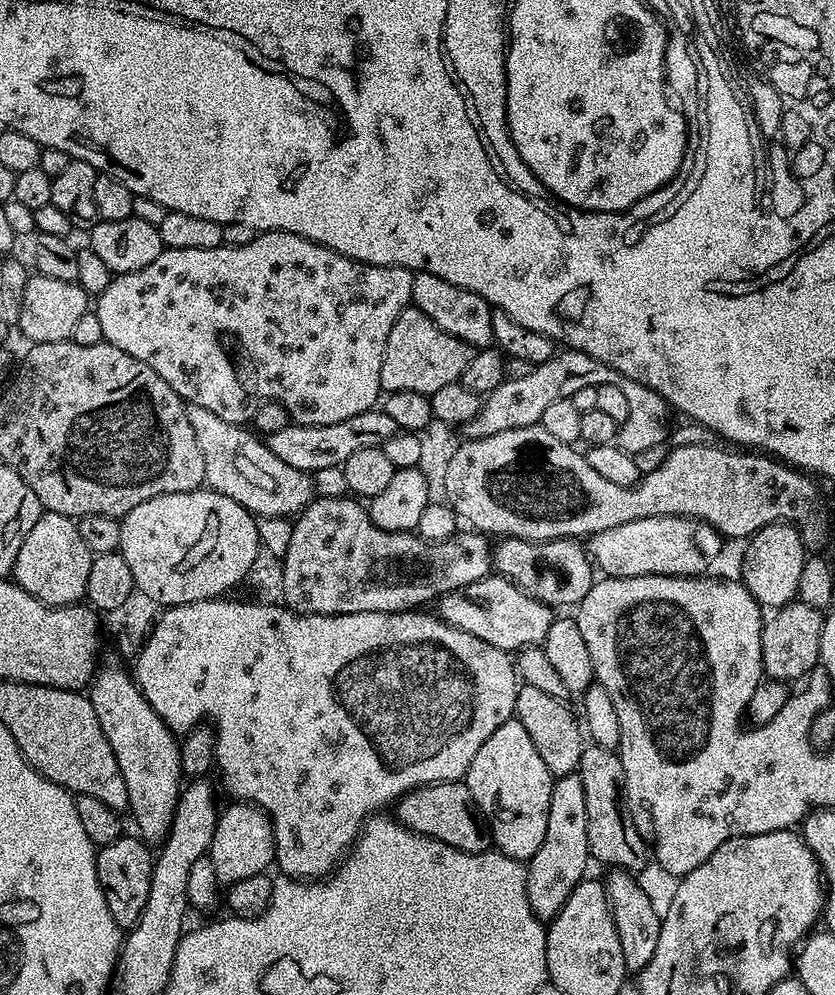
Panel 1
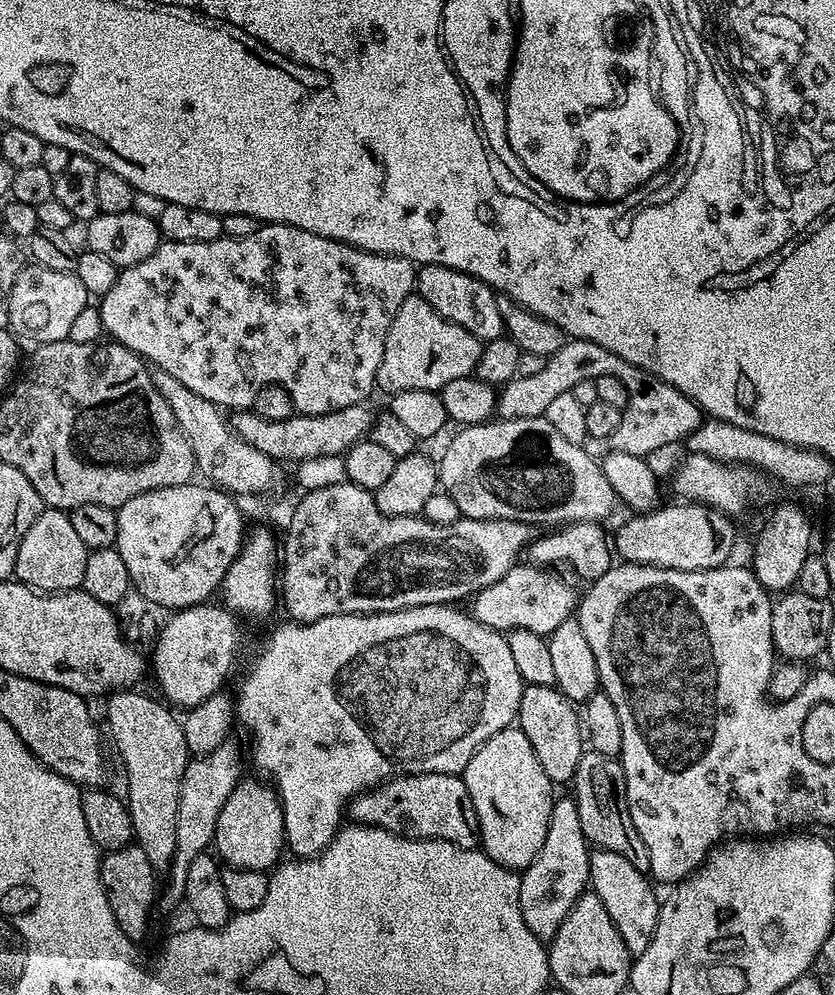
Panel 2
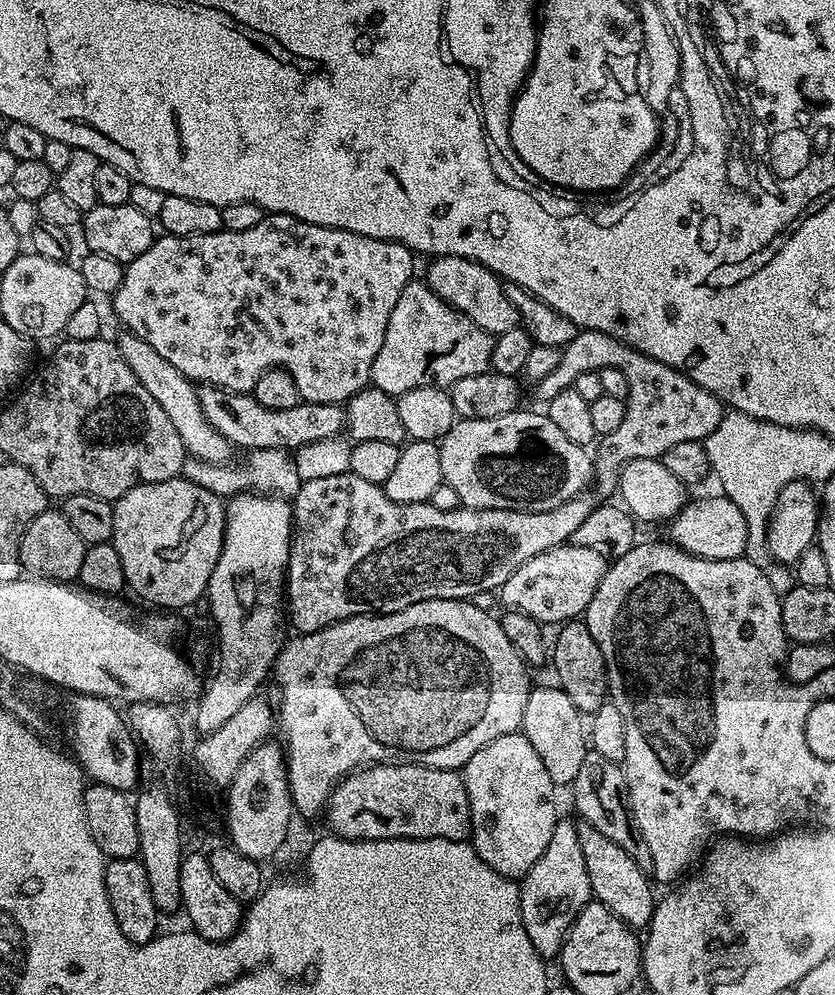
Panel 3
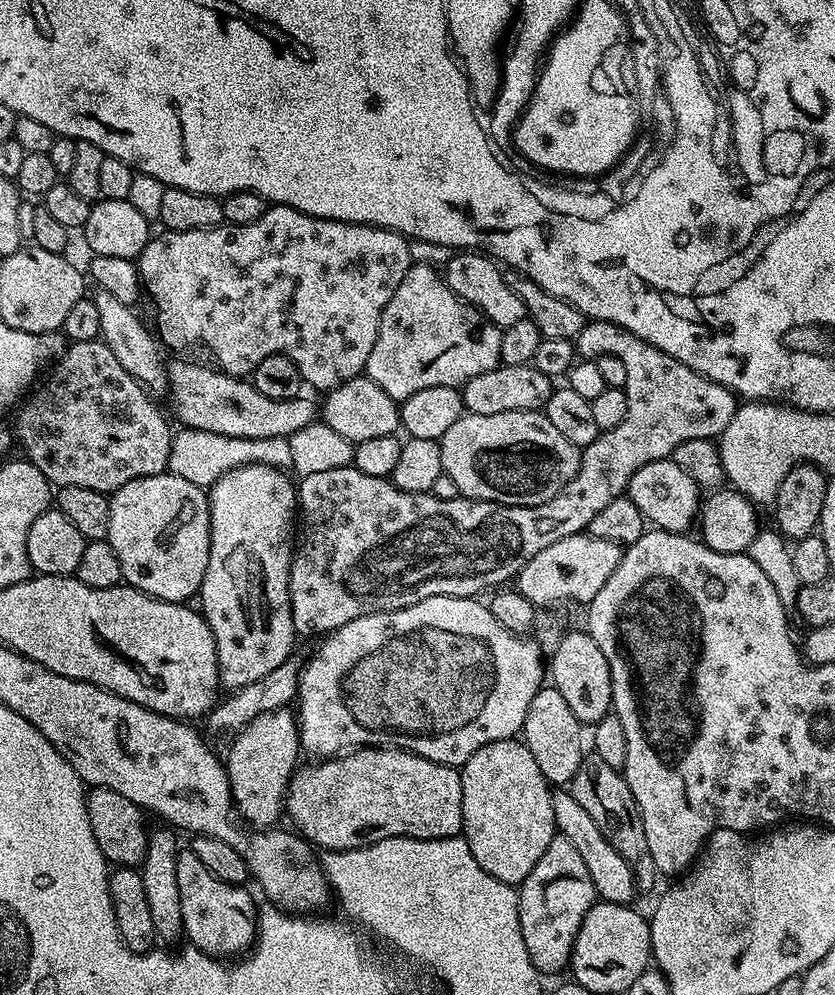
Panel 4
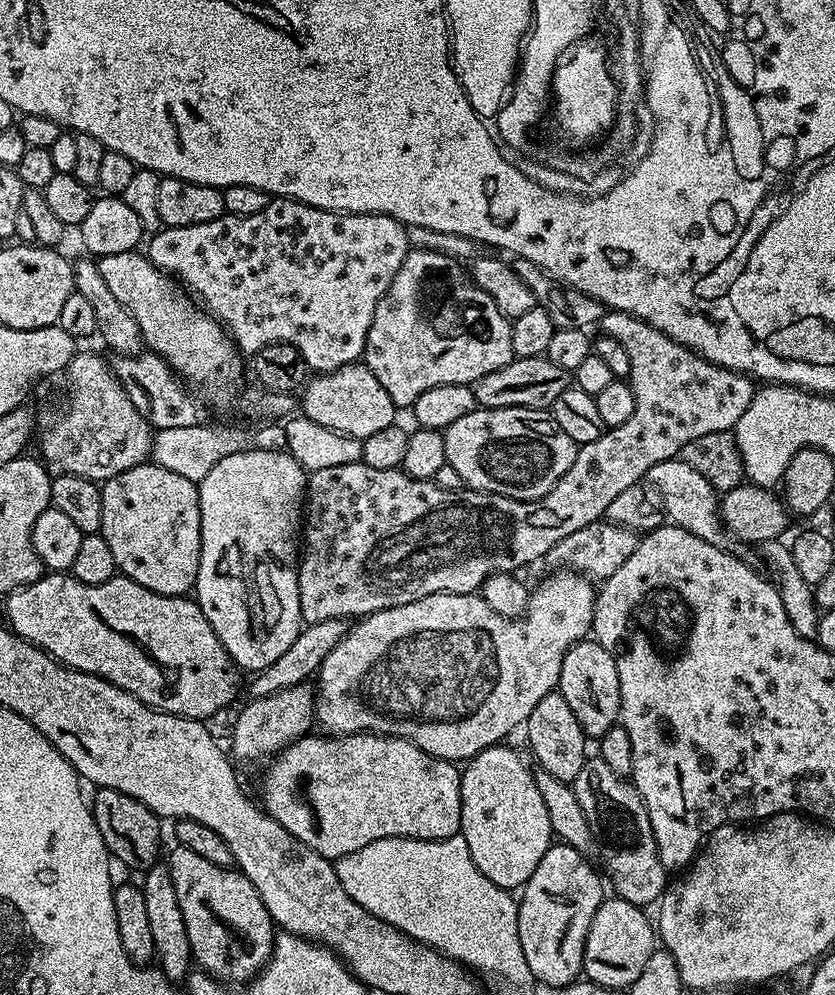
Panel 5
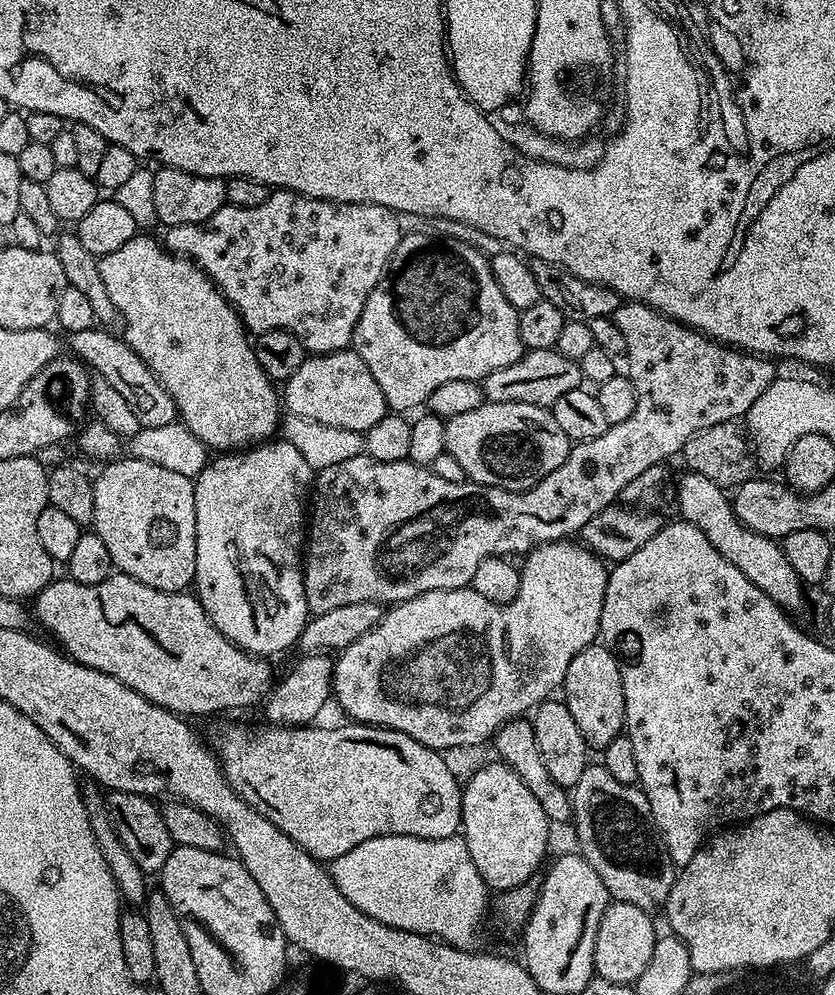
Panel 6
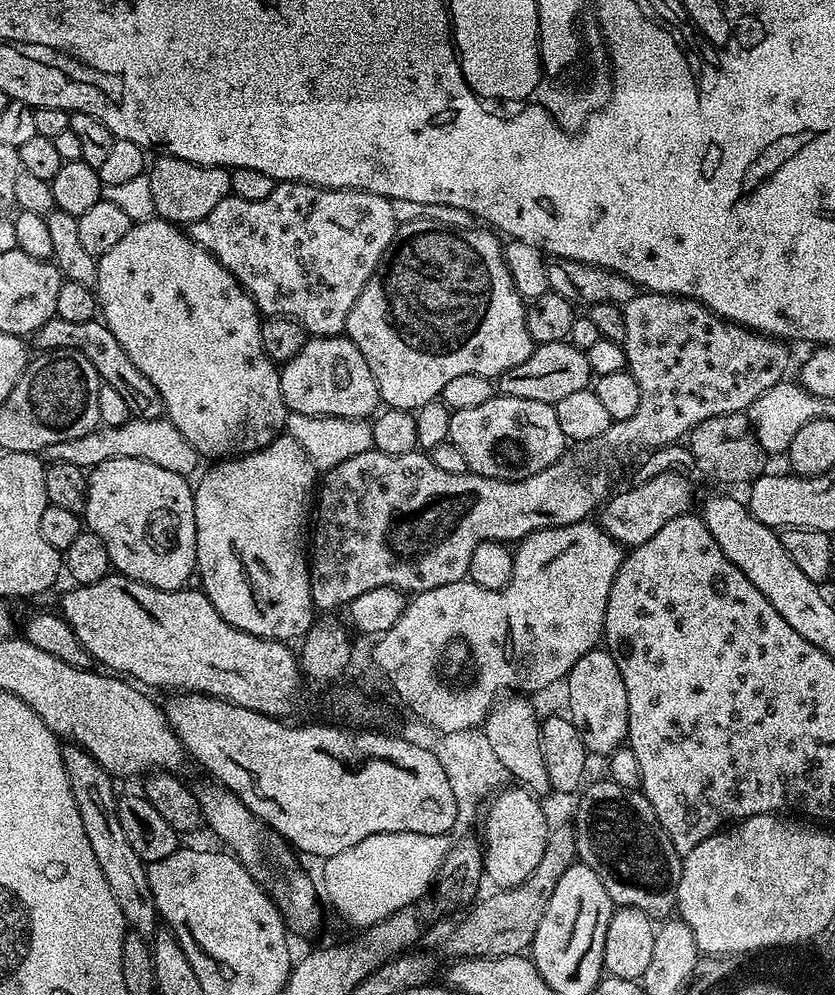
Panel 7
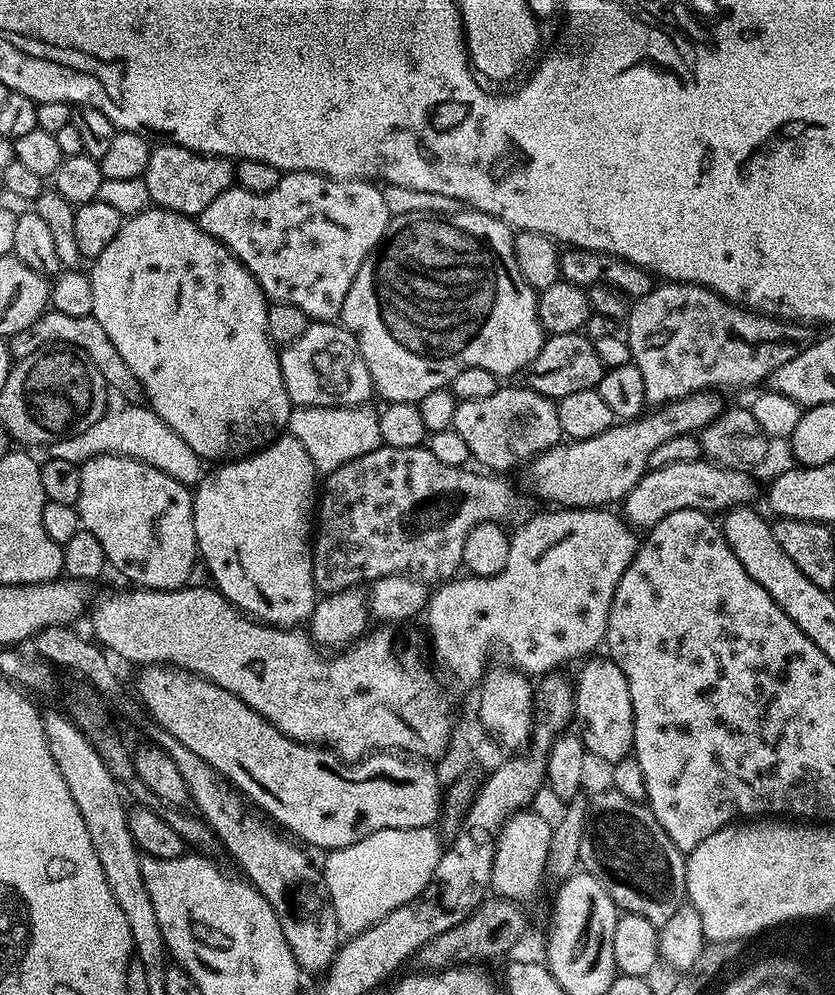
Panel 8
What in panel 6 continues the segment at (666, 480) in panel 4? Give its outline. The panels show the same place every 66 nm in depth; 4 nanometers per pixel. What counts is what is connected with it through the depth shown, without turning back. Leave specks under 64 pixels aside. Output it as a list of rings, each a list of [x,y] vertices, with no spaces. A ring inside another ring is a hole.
[[[689,470],[684,474],[676,488],[679,515],[698,526],[698,530],[702,530],[706,538],[710,538],[710,546],[714,546],[714,550],[718,550],[718,554],[722,554],[726,562],[738,566],[738,570],[742,570],[742,574],[746,574],[746,578],[750,578],[750,582],[754,582],[754,586],[758,586],[762,594],[766,594],[778,607],[796,614],[804,604],[806,585],[798,578],[798,574],[794,574],[794,566],[786,562],[783,547],[773,537],[758,534],[741,524],[734,514],[732,501],[725,489],[704,478],[702,474]]]

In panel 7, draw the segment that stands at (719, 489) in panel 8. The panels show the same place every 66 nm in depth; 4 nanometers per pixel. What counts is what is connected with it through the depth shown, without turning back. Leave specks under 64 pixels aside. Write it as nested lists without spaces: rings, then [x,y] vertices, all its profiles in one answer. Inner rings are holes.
[[[684,472],[658,474],[658,478],[650,478],[650,482],[633,483],[625,492],[609,495],[598,512],[600,527],[628,550],[637,548],[642,542],[650,542],[666,522],[674,522],[674,518],[691,509],[688,507],[692,504],[692,484],[686,477]]]

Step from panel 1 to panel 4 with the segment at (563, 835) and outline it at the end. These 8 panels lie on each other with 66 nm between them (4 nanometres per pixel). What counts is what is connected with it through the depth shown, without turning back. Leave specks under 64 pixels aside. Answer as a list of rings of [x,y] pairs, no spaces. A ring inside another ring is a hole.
[[[557,834],[546,846],[546,854],[538,858],[538,866],[530,870],[530,874],[519,885],[520,894],[520,925],[522,939],[526,941],[526,950],[530,950],[530,958],[536,969],[542,974],[560,972],[569,967],[572,959],[572,947],[576,941],[578,930],[582,926],[582,918],[597,903],[596,887],[590,882],[590,870],[586,870],[586,862],[578,855],[577,848],[570,843],[570,838]]]

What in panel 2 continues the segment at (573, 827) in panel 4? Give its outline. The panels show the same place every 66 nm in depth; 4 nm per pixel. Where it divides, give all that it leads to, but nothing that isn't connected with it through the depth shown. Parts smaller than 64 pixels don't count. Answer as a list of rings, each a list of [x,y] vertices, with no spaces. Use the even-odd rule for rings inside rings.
[[[596,850],[589,855],[588,861],[588,883],[591,891],[595,892],[598,898],[602,898],[602,906],[606,906],[606,914],[610,914],[618,934],[622,934],[622,942],[626,942],[628,953],[633,958],[640,956],[642,950],[646,950],[646,946],[650,946],[654,938],[662,903],[661,897],[656,897],[657,889],[653,881],[640,872],[634,862],[626,862],[622,854]]]

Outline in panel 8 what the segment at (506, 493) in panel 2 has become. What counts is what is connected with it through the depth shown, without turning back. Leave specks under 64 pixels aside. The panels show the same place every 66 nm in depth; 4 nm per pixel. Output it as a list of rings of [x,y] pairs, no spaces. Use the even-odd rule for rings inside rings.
[[[497,387],[490,398],[459,401],[454,410],[452,429],[462,434],[472,460],[496,474],[508,474],[511,468],[527,465],[547,448],[561,443],[562,433],[556,404],[533,388]]]

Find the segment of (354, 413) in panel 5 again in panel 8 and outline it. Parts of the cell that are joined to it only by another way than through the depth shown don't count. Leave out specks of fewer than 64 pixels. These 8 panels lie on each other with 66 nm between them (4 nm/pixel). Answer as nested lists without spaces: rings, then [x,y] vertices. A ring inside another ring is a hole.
[[[312,322],[294,342],[283,345],[279,349],[282,382],[286,386],[286,394],[293,405],[302,408],[355,408],[369,403],[373,399],[374,389],[370,370],[366,370],[366,362],[358,350],[358,342],[352,333],[340,322]]]

